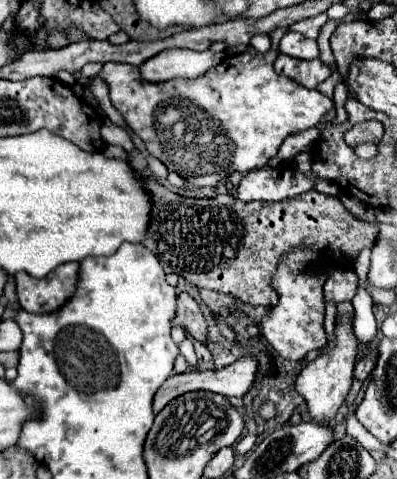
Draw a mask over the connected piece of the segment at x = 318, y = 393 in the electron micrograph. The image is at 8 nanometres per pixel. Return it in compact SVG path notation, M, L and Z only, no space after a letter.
M336 316L336 326L334 326L336 344L328 350L322 350L318 354L318 358L312 360L310 364L306 364L306 368L298 374L296 390L306 400L312 420L330 422L336 416L338 408L342 406L342 402L352 386L352 370L354 370L356 354L358 354L358 342L356 342L354 330L352 330L352 320L354 320L354 316Z

